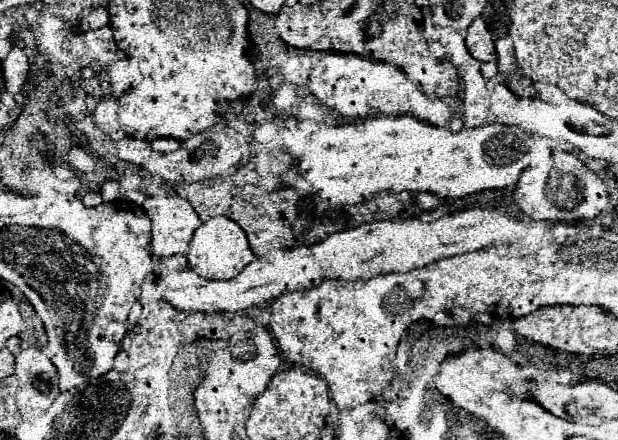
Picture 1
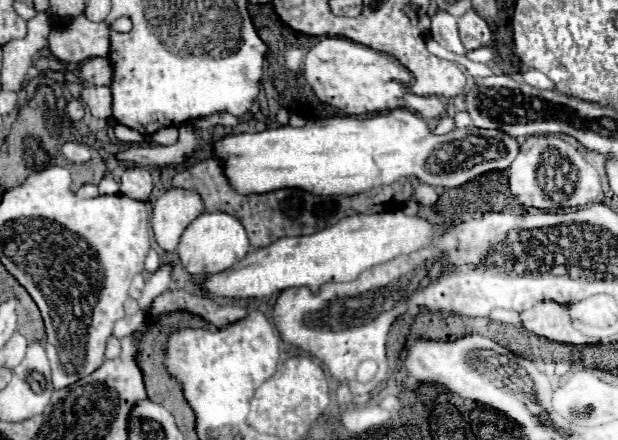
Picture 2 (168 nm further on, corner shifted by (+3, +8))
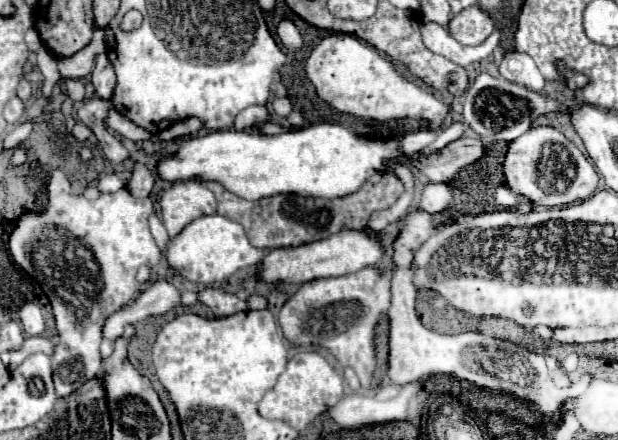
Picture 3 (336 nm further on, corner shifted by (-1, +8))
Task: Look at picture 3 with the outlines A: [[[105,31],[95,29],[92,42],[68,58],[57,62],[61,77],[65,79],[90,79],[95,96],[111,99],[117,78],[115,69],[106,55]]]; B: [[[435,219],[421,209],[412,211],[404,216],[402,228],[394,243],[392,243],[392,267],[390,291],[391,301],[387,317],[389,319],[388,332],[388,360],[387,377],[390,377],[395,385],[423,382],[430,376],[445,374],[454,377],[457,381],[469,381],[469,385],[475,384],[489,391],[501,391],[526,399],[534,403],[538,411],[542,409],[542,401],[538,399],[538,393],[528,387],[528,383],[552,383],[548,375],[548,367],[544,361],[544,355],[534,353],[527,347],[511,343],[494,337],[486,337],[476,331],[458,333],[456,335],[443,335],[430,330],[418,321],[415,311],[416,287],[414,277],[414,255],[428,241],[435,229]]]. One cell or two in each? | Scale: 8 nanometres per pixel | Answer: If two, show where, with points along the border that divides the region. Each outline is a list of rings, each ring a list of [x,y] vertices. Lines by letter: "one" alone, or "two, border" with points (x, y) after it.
A: two, border (105, 52), (98, 54), (94, 58), (94, 65), (89, 78)
B: one

